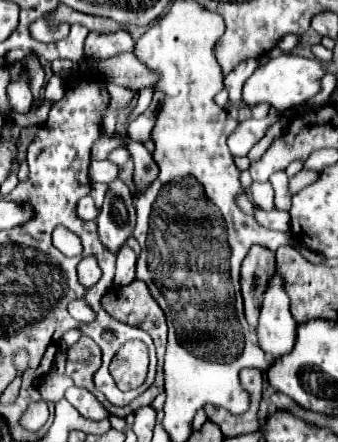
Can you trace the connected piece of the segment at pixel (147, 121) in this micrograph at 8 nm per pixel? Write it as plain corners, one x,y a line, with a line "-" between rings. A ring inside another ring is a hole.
155,93
153,95
153,101
149,105
149,109
137,117
137,121
133,121
127,129
127,139
131,141
139,141
139,143
145,143
149,139
149,133
155,125
155,113
157,113
157,107
161,105
163,101
163,93

